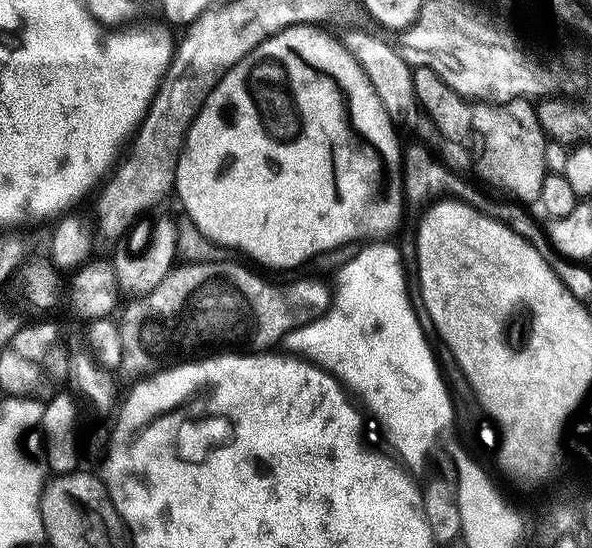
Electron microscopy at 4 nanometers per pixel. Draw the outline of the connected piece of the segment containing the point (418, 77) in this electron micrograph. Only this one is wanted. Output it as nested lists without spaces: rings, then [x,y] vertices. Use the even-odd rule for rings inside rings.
[[[414,67],[413,74],[413,95],[416,103],[424,110],[424,113],[435,114],[435,118],[443,118],[451,122],[447,128],[447,134],[451,134],[451,138],[465,138],[471,132],[479,134],[481,132],[481,122],[483,122],[483,144],[485,148],[489,146],[497,152],[507,152],[507,158],[497,158],[497,162],[507,162],[507,168],[503,164],[503,170],[507,170],[507,184],[511,188],[515,188],[517,193],[512,197],[514,201],[520,202],[522,205],[529,206],[529,203],[540,201],[541,191],[543,190],[543,178],[547,175],[545,165],[545,146],[547,143],[547,135],[541,128],[539,118],[537,117],[536,107],[528,99],[518,99],[507,101],[505,104],[490,104],[484,107],[466,107],[463,104],[457,104],[457,100],[452,99],[450,92],[446,91],[434,79],[434,71],[429,68]],[[436,101],[440,103],[440,107],[436,106]],[[489,118],[497,118],[491,120]],[[489,134],[489,140],[487,140]]]

